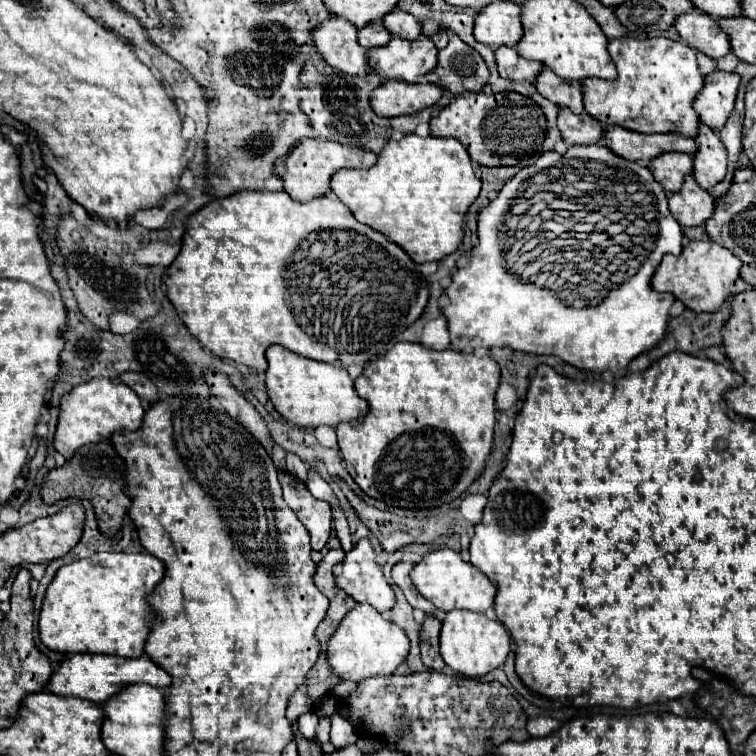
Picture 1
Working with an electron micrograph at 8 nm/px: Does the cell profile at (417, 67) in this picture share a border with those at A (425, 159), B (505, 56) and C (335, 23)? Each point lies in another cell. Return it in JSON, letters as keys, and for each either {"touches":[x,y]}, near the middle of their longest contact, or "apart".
{"A":"apart","B":"apart","C":{"touches":[368,61]}}

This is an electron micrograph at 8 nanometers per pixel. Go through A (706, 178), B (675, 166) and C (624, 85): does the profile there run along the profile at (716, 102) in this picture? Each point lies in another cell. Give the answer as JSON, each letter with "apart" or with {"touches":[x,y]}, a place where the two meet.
{"A":{"touches":[710,128]},"B":"apart","C":{"touches":[695,99]}}

